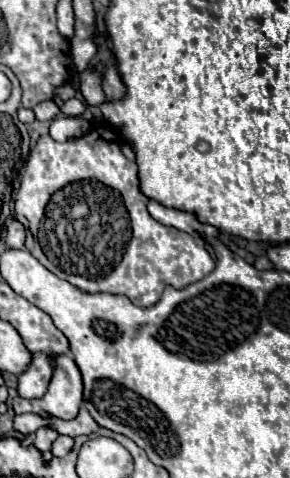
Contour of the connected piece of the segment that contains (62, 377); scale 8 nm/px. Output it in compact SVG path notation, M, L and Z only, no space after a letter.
M70 353L52 355L52 379L44 397L28 401L22 397L12 399L16 413L40 413L48 411L58 419L74 419L82 401L82 375Z

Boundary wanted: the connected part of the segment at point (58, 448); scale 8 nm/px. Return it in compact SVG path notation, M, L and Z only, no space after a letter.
M58 435L58 439L52 445L52 453L54 453L54 457L64 457L64 455L68 455L72 451L72 447L74 447L74 439L72 437Z

